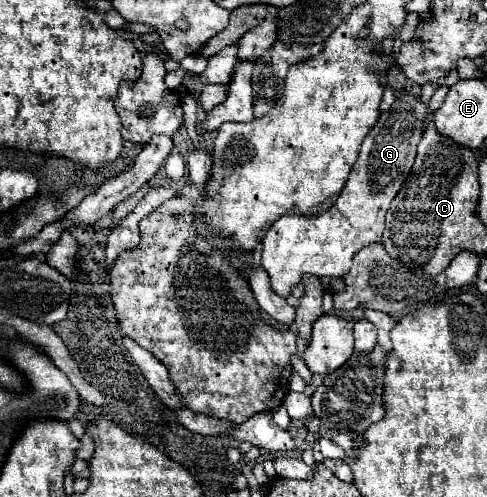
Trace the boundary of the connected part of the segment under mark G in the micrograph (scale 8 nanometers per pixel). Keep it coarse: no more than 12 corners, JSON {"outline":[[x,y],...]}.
{"outline":[[397,97],[339,199],[285,213],[261,265],[287,297],[305,273],[343,277],[381,243],[429,105]]}

